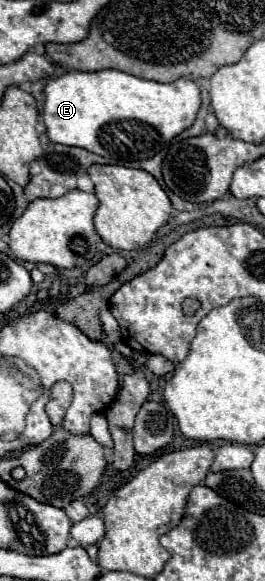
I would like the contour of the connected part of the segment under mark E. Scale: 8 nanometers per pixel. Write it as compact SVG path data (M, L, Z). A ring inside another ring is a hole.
M74 69L66 71L62 77L50 79L46 83L44 97L46 101L42 107L42 119L52 143L82 147L96 155L118 161L142 161L154 157L172 137L176 137L194 123L200 109L200 89L188 77L182 77L174 83L158 83L116 69L104 69L94 73Z

